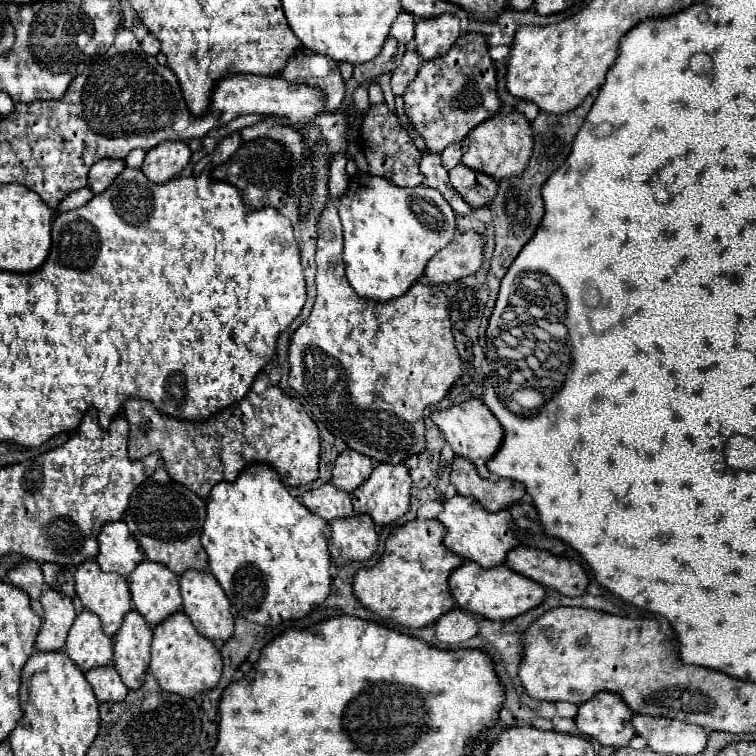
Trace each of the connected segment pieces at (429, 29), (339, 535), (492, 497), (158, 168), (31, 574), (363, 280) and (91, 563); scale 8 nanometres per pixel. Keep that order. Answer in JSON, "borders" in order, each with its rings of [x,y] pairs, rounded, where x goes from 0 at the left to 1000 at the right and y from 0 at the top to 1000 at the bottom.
{"borders":[[[[598,19],[574,21],[571,26],[550,26],[550,69],[561,79],[587,74],[608,48],[608,29]]],[[[466,680],[458,688],[442,688],[437,701],[434,725],[447,749],[460,741],[487,741],[497,730],[500,709],[489,683]]],[[[601,606],[598,611],[595,640],[603,646],[608,656],[624,656],[646,677],[672,672],[675,667],[690,661],[696,653],[688,638],[677,638],[667,632],[646,632],[646,635],[635,632],[630,619],[622,616],[622,611],[611,606]]],[[[220,187],[201,196],[201,201],[193,204],[188,228],[193,230],[196,238],[206,243],[217,243],[251,214],[251,196],[249,190],[241,187]]],[[[26,743],[16,754],[11,754],[8,767],[13,767],[19,775],[29,778],[40,794],[42,794],[42,807],[56,815],[56,802],[53,802],[53,786],[58,780],[58,762],[56,754],[48,743]]],[[[481,228],[463,235],[447,280],[455,302],[458,368],[484,397],[511,399],[532,392],[558,365],[563,347],[603,310],[601,280],[582,254],[566,246],[524,249],[524,243]]],[[[114,741],[114,746],[106,746],[101,759],[98,759],[98,770],[101,770],[101,786],[108,794],[111,804],[130,812],[135,820],[135,831],[143,841],[151,841],[153,833],[161,825],[161,817],[169,807],[175,807],[175,791],[172,791],[172,778],[164,762],[153,762],[151,757],[135,757],[132,749],[127,746],[127,741]]]]}

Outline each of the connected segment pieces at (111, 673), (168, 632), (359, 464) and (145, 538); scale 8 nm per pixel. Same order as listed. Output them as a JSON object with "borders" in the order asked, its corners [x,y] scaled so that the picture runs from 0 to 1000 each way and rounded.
{"borders":[[[[146,878],[138,884],[122,884],[122,889],[114,889],[114,899],[124,910],[124,918],[132,929],[159,929],[169,918],[169,910],[164,907],[159,892]]],[[[233,810],[233,815],[222,815],[217,825],[206,825],[204,831],[198,889],[209,899],[212,910],[217,910],[220,915],[254,923],[262,915],[272,915],[288,905],[294,889],[294,868],[280,847],[259,836],[243,810]]],[[[463,593],[452,595],[439,619],[439,640],[455,651],[471,648],[492,624],[492,608]]],[[[217,616],[206,619],[206,624],[175,651],[172,667],[161,683],[175,709],[180,709],[183,720],[190,725],[193,738],[201,743],[220,746],[230,759],[238,759],[249,751],[275,751],[275,738],[265,720],[270,685],[272,664],[265,661],[265,656],[259,656],[254,648],[243,646],[241,640],[233,640],[222,630]]]]}

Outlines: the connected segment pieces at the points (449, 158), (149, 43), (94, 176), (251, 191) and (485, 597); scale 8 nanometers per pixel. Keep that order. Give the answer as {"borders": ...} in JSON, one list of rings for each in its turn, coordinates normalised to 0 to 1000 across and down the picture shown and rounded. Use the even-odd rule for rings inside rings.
{"borders":[[[[595,190],[593,196],[587,196],[587,201],[582,206],[585,206],[585,220],[590,225],[598,225],[611,212],[611,196],[608,196],[608,190]]],[[[196,45],[185,58],[188,58],[188,66],[201,71],[201,74],[206,74],[212,69],[212,53],[206,48],[201,48],[201,45]]],[[[130,212],[116,228],[116,249],[130,257],[138,254],[148,238],[164,225],[164,212]]],[[[339,183],[331,188],[323,188],[310,204],[307,212],[299,212],[296,217],[286,220],[280,228],[280,235],[302,241],[312,246],[320,257],[320,265],[331,275],[349,275],[360,272],[370,278],[384,265],[384,222],[386,222],[386,206],[384,201],[360,183]]],[[[616,741],[595,759],[595,786],[603,794],[606,804],[632,812],[638,817],[661,823],[661,820],[672,820],[685,812],[693,812],[701,804],[712,802],[720,791],[720,775],[677,757],[669,749],[653,749],[640,754],[630,743]]]]}

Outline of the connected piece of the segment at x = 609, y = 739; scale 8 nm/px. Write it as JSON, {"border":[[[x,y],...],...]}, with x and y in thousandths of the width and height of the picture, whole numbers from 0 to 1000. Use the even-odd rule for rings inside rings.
{"border":[[[794,915],[783,926],[765,934],[759,955],[767,971],[791,979],[796,987],[820,989],[828,987],[839,974],[833,950],[836,942],[820,921]]]}

